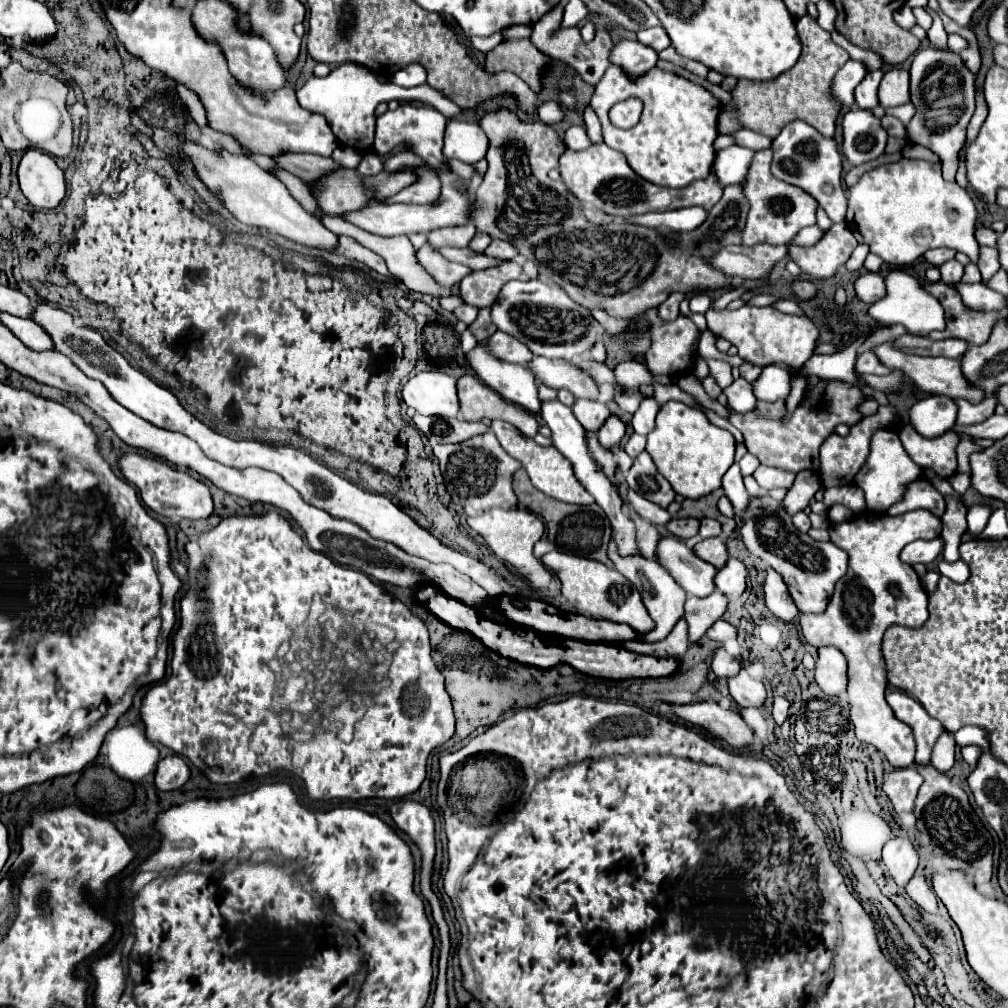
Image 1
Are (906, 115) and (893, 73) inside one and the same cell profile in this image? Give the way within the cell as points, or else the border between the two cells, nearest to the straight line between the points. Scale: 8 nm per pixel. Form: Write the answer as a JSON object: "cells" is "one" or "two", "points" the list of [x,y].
{"cells":"two","points":[[885,109],[894,106],[901,106],[902,104],[907,104],[909,101],[911,101]]}

